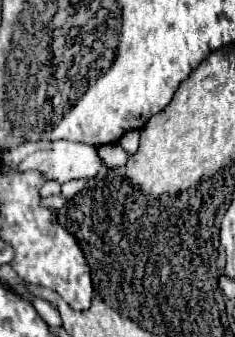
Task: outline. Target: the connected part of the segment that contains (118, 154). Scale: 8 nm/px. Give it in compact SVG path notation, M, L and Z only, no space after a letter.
M107 144L107 146L101 146L99 148L99 156L103 158L103 164L107 164L109 168L119 168L119 166L125 166L131 158L129 152L125 152L121 148L121 144Z

